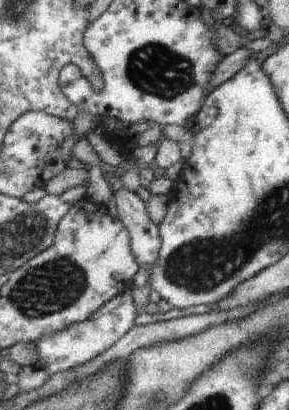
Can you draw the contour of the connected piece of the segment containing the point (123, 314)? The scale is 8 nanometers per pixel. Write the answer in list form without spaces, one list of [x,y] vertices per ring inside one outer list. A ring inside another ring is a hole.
[[[130,289],[116,295],[102,309],[87,321],[69,326],[61,333],[42,337],[38,345],[39,361],[34,368],[43,369],[48,376],[66,372],[71,368],[86,364],[93,358],[112,348],[129,330],[134,328],[136,306],[130,295]]]

